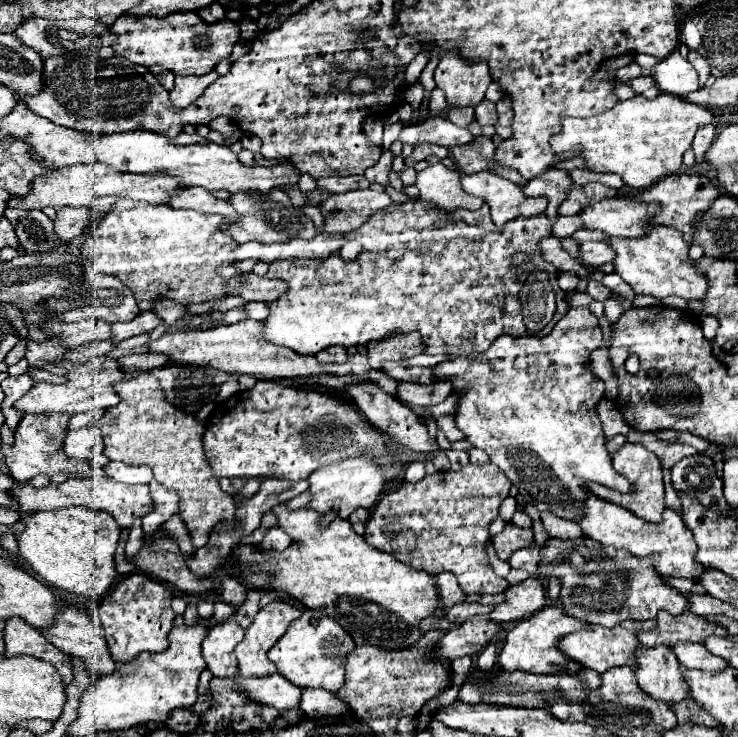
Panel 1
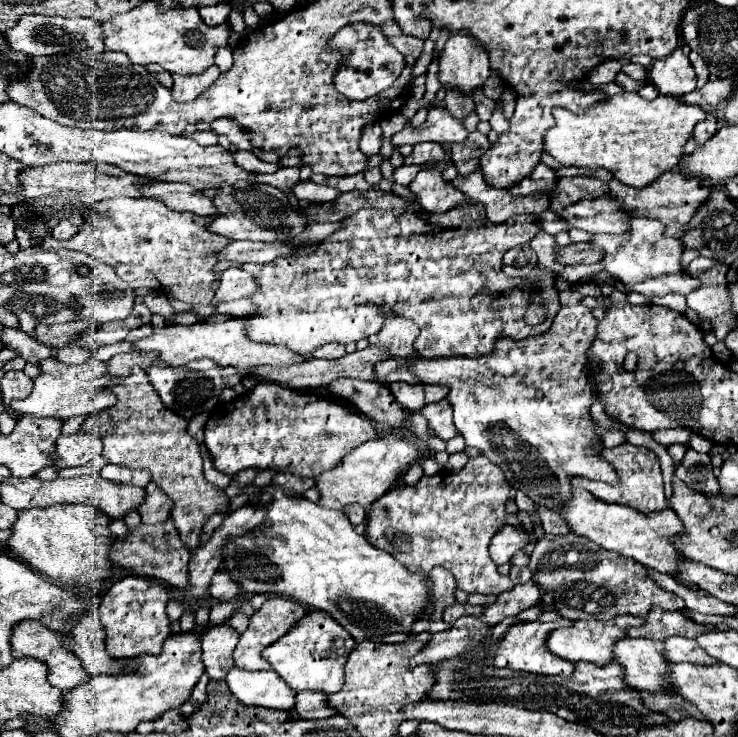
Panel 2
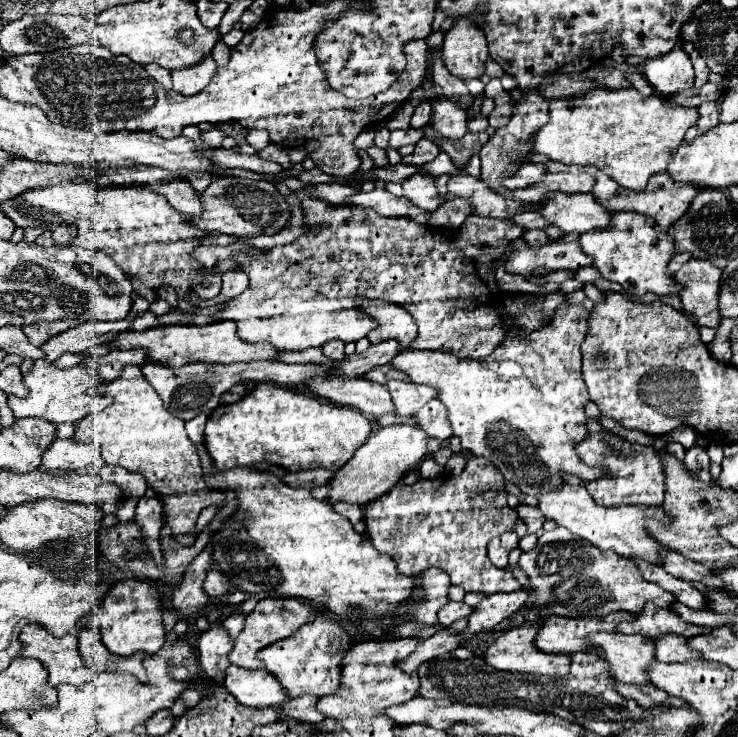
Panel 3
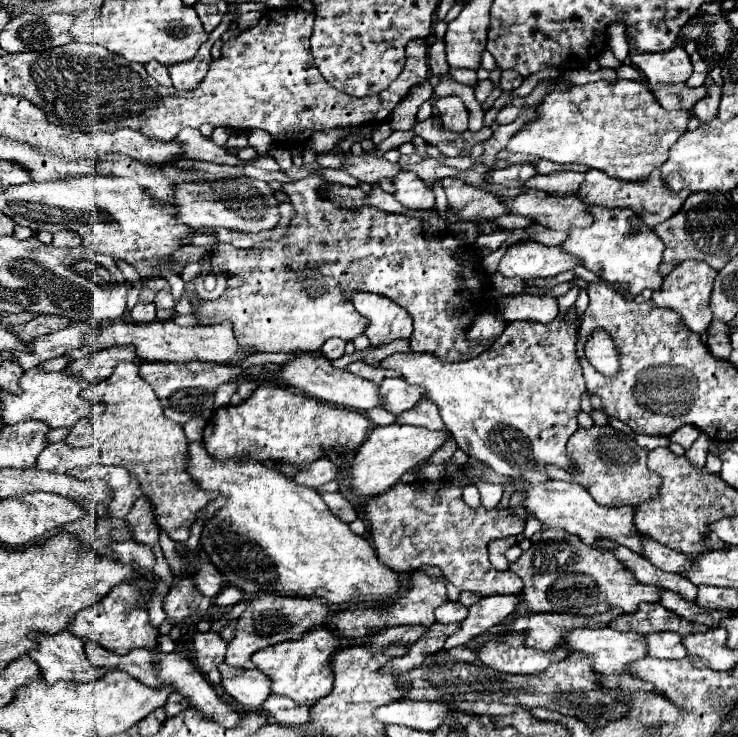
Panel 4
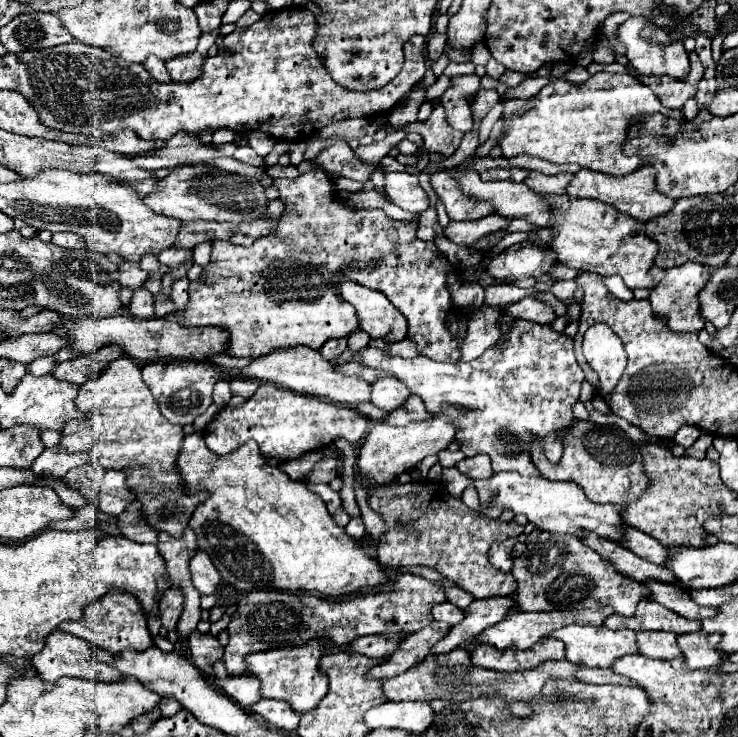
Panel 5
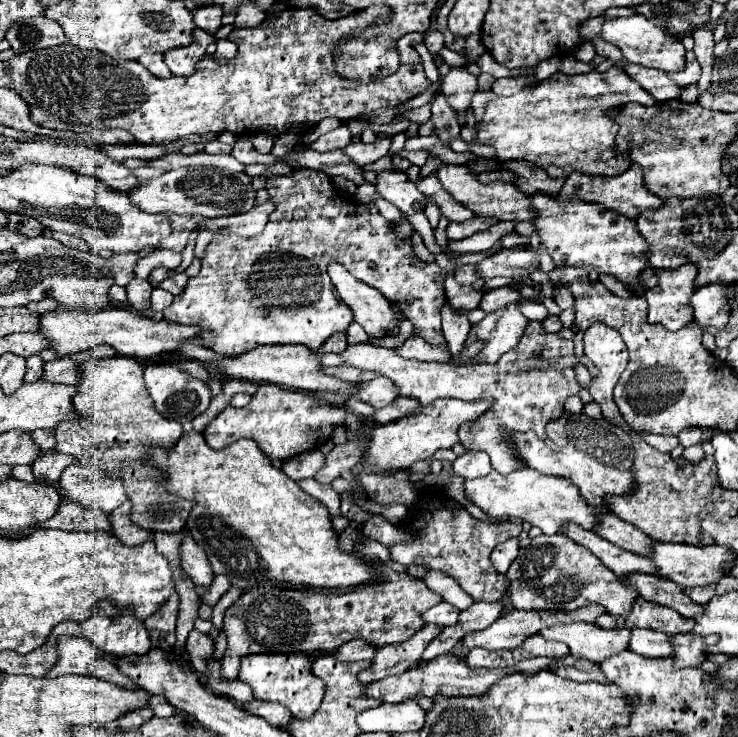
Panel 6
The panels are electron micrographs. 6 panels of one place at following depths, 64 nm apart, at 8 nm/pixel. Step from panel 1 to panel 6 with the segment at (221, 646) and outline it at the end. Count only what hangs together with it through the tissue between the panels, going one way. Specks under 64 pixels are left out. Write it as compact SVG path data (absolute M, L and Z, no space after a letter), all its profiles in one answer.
M192 630L186 640L186 652L194 670L202 676L206 674L206 662L214 652L214 640L210 640L206 634L200 634L198 630Z

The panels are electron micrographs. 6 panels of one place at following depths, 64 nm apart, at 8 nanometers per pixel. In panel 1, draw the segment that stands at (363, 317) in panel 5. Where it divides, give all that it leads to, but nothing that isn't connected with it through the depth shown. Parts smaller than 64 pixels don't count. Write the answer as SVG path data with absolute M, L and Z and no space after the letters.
M394 332L398 336L390 336L386 340L378 340L378 342L370 342L368 344L368 358L370 358L370 366L380 370L382 368L382 360L386 358L402 358L402 356L412 356L422 352L422 338L420 332Z

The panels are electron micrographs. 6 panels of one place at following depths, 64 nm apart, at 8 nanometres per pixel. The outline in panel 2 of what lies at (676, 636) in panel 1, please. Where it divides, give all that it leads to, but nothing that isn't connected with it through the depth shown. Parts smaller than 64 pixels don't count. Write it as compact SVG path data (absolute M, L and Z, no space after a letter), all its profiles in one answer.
M654 607L646 616L646 624L638 628L628 628L628 636L652 636L658 640L664 640L664 636L686 636L696 638L698 634L704 634L706 630L716 630L712 626L692 624L692 620L684 620L682 612L668 612L659 607Z

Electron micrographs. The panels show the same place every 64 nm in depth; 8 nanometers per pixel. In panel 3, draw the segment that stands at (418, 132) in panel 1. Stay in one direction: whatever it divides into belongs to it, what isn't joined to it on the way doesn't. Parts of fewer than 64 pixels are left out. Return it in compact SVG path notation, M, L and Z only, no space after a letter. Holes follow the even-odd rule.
M456 100L434 101L432 103L431 125L442 138L462 138L466 128L466 110ZM396 130L390 134L390 146L388 148L400 148L404 144L416 144L422 136L420 134L414 134L414 130L408 130L408 132L402 132L402 130Z

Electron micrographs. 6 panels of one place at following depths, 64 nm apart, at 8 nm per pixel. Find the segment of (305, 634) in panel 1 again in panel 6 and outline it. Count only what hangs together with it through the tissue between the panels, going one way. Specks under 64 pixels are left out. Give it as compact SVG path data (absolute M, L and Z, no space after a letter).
M244 656L238 680L252 688L256 700L278 702L288 708L292 718L304 720L316 712L324 694L324 682L312 676L310 656Z

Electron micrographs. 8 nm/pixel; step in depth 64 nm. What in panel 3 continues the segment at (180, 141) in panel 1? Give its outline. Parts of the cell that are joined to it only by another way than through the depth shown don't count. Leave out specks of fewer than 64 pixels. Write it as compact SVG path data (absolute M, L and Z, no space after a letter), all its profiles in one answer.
M213 128L210 131L201 133L201 138L207 146L218 148L222 145L225 134L218 128Z

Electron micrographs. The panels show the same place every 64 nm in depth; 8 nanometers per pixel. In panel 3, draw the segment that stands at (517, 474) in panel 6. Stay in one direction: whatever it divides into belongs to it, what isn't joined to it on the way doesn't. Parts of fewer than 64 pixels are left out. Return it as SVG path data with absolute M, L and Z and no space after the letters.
M562 484L558 488L550 488L548 492L538 494L538 508L546 520L554 520L556 526L568 528L574 536L590 542L600 550L614 550L620 556L636 556L644 558L652 564L658 564L658 542L644 530L646 518L664 518L664 512L658 508L644 508L644 506L616 506L604 508L598 506L584 486L570 486Z

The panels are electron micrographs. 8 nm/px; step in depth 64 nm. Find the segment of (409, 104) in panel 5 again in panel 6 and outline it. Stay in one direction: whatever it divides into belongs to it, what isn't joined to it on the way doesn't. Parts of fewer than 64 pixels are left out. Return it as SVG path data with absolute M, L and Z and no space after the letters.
M417 43L415 45L415 49L420 54L422 62L424 62L424 72L426 72L428 80L430 80L430 82L438 82L438 78L440 78L440 74L438 74L438 68L436 68L436 64L434 64L434 60L432 60L432 56L425 44Z

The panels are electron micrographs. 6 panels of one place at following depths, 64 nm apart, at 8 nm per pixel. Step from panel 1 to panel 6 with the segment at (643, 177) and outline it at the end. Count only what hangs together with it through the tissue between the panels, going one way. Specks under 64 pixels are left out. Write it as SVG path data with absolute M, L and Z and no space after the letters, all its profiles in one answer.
M612 66L604 74L566 76L558 72L556 82L544 80L532 90L522 90L508 98L498 96L488 102L484 118L476 124L476 142L496 148L496 162L526 160L542 170L550 166L570 166L574 172L588 176L618 176L630 162L624 164L624 158L614 152L618 124L606 116L606 110L626 102L656 104L656 100L618 66Z

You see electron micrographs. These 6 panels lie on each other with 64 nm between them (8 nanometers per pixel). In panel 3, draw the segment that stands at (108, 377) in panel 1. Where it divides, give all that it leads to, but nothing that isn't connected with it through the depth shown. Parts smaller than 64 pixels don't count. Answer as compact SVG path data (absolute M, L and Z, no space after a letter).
M36 360L32 370L24 376L24 384L28 388L28 396L26 398L16 398L16 396L8 396L8 406L14 412L14 418L44 418L52 424L64 424L64 422L78 422L82 416L88 414L88 410L84 410L84 392L94 388L100 382L98 376L92 376L88 370L72 366L66 370L58 370L54 368L50 362L44 360Z

